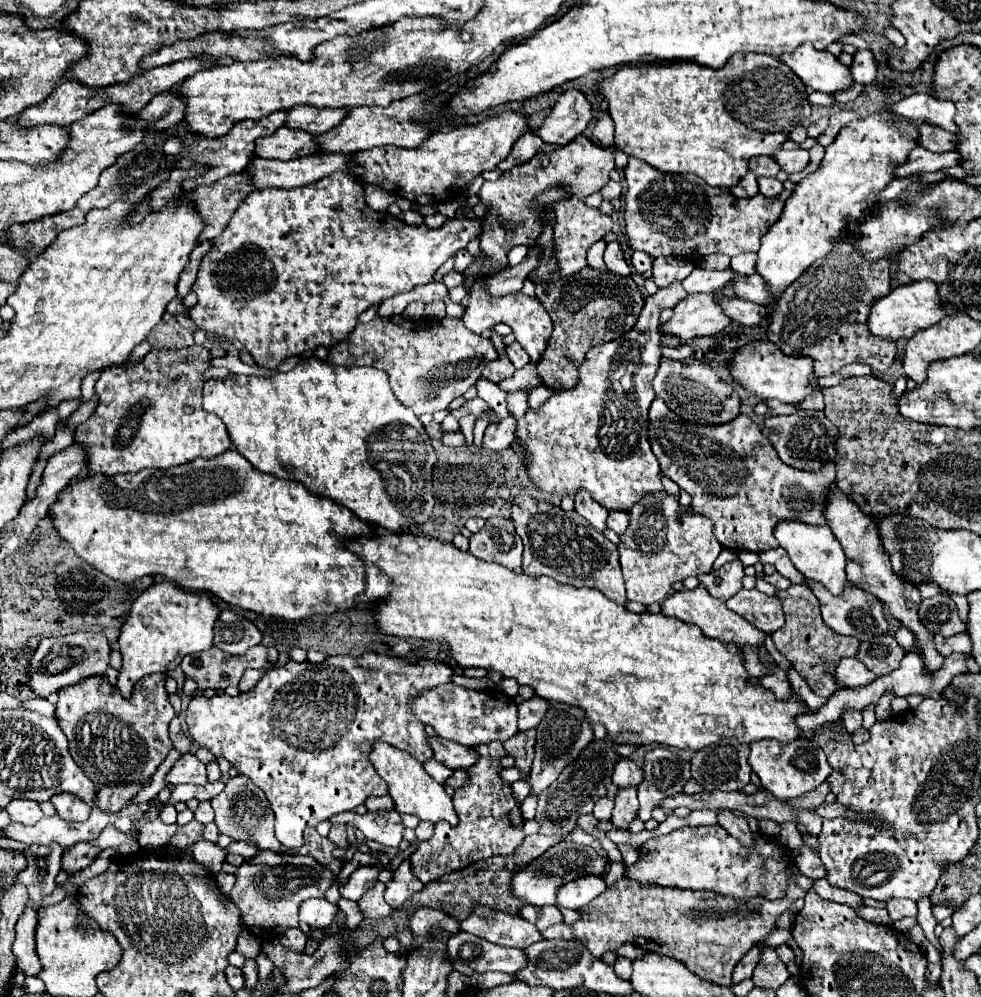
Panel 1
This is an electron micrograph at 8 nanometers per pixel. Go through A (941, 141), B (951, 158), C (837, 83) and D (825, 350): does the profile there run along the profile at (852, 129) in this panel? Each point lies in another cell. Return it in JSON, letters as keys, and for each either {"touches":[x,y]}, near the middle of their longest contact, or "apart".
{"A":{"touches":[918,133]},"B":{"touches":[901,162]},"C":"apart","D":{"touches":[810,265]}}

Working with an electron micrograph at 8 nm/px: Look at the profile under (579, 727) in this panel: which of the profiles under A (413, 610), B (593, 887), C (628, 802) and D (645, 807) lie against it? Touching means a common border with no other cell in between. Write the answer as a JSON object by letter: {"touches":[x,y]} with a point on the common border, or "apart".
{"A":{"touches":[576,706]},"B":"apart","C":"apart","D":"apart"}

